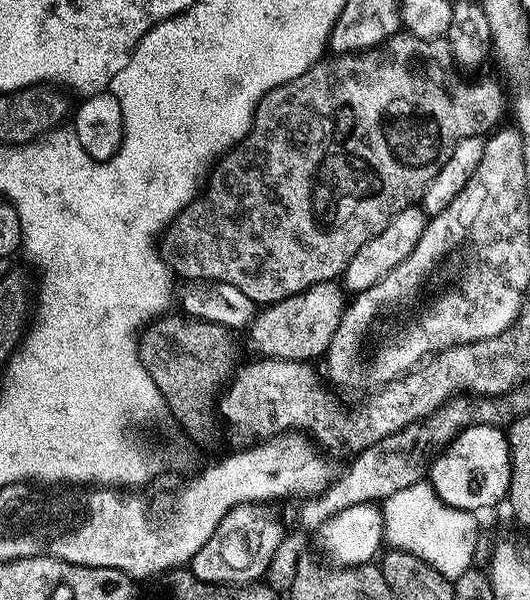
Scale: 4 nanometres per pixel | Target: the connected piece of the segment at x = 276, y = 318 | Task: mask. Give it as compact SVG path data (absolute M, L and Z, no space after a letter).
M335 281L319 282L309 290L303 290L280 302L271 303L256 318L252 326L252 338L261 355L303 364L308 355L321 356L329 349L336 325L342 318L340 290Z

